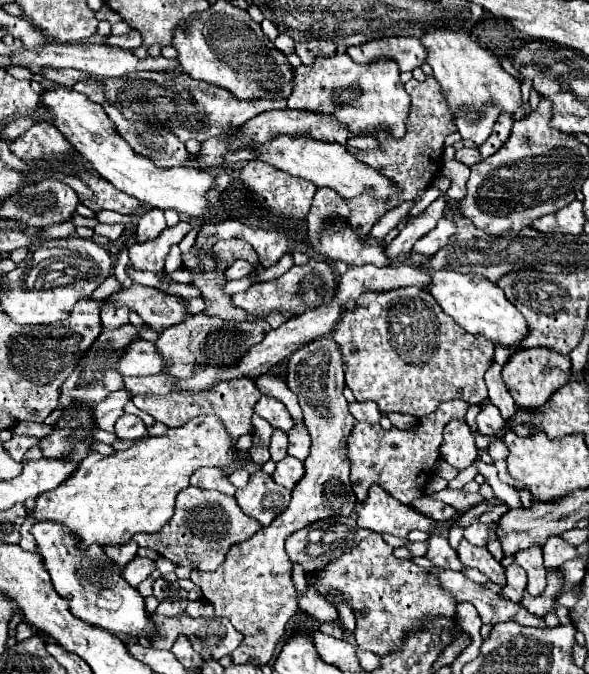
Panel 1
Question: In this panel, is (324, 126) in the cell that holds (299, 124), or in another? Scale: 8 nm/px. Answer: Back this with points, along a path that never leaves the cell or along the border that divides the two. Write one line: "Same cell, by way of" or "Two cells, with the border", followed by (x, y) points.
Same cell, by way of (301, 123)

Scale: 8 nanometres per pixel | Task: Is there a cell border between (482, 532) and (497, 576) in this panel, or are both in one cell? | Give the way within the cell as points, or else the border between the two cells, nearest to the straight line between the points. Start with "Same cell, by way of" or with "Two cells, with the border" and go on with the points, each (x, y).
Two cells, with the border (463, 538), (466, 538), (472, 545), (477, 545), (478, 547), (487, 547)

